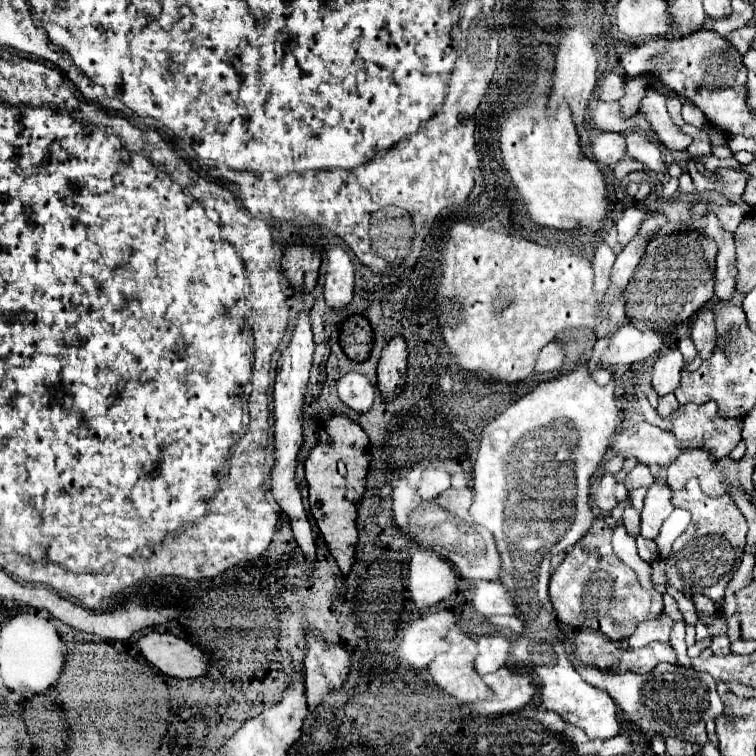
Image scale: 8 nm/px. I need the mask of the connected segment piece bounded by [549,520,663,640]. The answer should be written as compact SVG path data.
M605 520L593 522L589 532L573 546L557 566L549 582L549 596L557 620L573 628L593 628L611 640L629 638L635 628L663 612L663 596L657 590L643 590L637 574L625 566L611 546L613 530Z

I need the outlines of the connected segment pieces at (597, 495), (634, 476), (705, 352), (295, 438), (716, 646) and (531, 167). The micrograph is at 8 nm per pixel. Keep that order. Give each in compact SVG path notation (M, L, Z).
M605 474L605 478L599 482L597 490L591 496L591 506L599 508L601 512L611 512L615 508L615 504L617 504L615 486L617 484L609 484L609 474Z
M637 464L629 476L625 478L625 484L627 484L627 490L633 490L633 488L649 488L651 484L651 474L649 474L649 468L645 464Z
M705 308L705 310L697 312L697 316L691 322L691 340L695 342L695 348L697 348L697 354L701 360L711 358L711 354L715 350L715 340L717 340L715 318L713 318L711 310Z
M301 312L299 324L293 330L291 342L281 354L277 362L277 380L275 380L275 392L273 392L273 404L275 404L275 464L271 470L271 492L281 510L289 516L293 534L297 538L297 544L307 556L307 562L315 562L315 542L313 532L301 502L301 492L295 482L295 468L297 468L297 454L303 446L303 402L305 402L305 388L307 388L307 372L311 368L311 356L313 356L313 332L309 326L307 312Z
M725 634L723 636L713 636L711 650L713 650L715 656L727 656L727 654L731 654L731 650L729 650L729 638Z
M543 94L541 106L533 100L531 106L521 106L503 122L499 142L505 168L519 188L521 200L533 222L555 230L583 228L599 232L603 230L605 220L611 218L607 178L597 162L581 152L579 134L569 108L561 106L557 118L551 118L547 104L549 94Z

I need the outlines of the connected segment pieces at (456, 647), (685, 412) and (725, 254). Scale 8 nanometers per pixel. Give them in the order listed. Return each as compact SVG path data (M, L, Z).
M453 628L447 636L449 640L449 650L443 652L441 656L437 656L431 664L429 664L429 672L433 674L433 680L437 682L437 686L441 686L447 694L455 696L459 702L469 702L475 704L479 700L487 700L493 696L491 688L483 682L483 678L477 674L475 670L475 656L477 656L477 644L475 640L471 640L465 632L461 632L459 628Z
M711 400L707 404L701 404L701 406L695 406L695 404L687 404L687 406L681 406L681 410L671 416L671 418L665 418L667 422L673 424L673 434L677 436L677 440L681 444L685 444L687 448L693 446L701 446L705 442L705 450L715 450L715 454L719 458L725 458L729 456L729 452L741 442L741 428L743 428L743 420L741 418L721 418L719 416L719 410L717 410L717 404Z
M715 214L707 216L707 228L703 230L705 236L713 238L719 256L717 256L717 280L715 280L715 296L721 302L729 302L735 294L735 276L737 276L737 266L735 266L735 244L733 244L733 234L725 232L717 220Z

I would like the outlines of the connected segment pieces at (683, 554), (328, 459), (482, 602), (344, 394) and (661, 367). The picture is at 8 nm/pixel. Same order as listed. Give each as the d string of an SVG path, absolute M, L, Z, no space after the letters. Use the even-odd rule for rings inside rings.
M689 480L683 490L673 494L673 504L679 508L685 508L691 512L691 524L687 530L673 542L671 556L667 558L667 578L677 578L677 590L691 590L693 588L709 588L715 586L709 592L709 598L721 600L725 586L729 584L731 576L735 574L735 568L739 566L739 556L745 548L745 536L747 536L747 522L743 514L739 512L737 504L731 496L721 498L709 498L699 488L697 480Z
M337 414L331 418L325 418L325 430L329 434L329 444L315 446L305 462L305 476L309 482L309 504L311 514L317 520L317 526L327 542L329 552L337 560L341 574L347 576L355 562L355 544L359 540L357 536L357 514L359 504L365 494L365 480L369 470L369 438L355 422L349 418ZM343 462L347 472L345 476L339 474L337 464Z
M477 580L475 582L473 608L479 614L485 614L485 616L517 614L517 606L515 606L513 598L509 596L507 588L501 582L487 582L487 580Z
M349 372L337 382L339 400L353 412L369 412L373 406L373 386L367 376L359 372Z
M677 348L665 352L653 366L653 388L659 396L673 392L679 386L679 374L683 370L683 356Z

